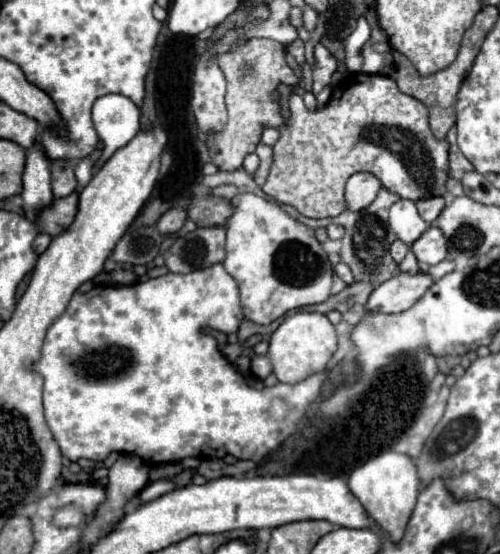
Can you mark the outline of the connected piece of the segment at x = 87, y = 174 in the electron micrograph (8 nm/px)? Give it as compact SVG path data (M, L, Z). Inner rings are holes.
M95 151L89 159L81 159L79 163L77 163L77 167L75 167L75 175L77 175L77 189L83 189L87 183L89 183L89 179L91 179L91 175L93 175L93 161L97 159L101 155L101 151Z

